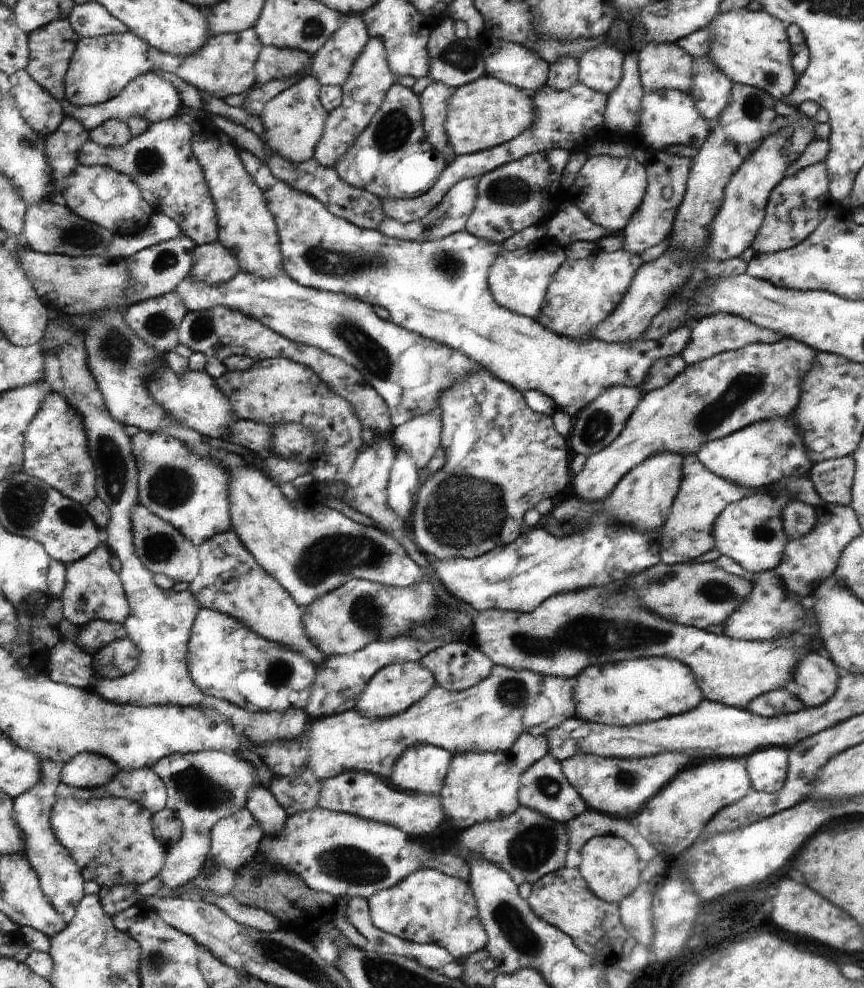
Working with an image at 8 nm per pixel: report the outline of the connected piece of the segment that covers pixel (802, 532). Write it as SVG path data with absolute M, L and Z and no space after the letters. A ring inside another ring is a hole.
M791 500L783 510L783 530L788 540L802 538L815 528L818 515L815 507L802 501Z

